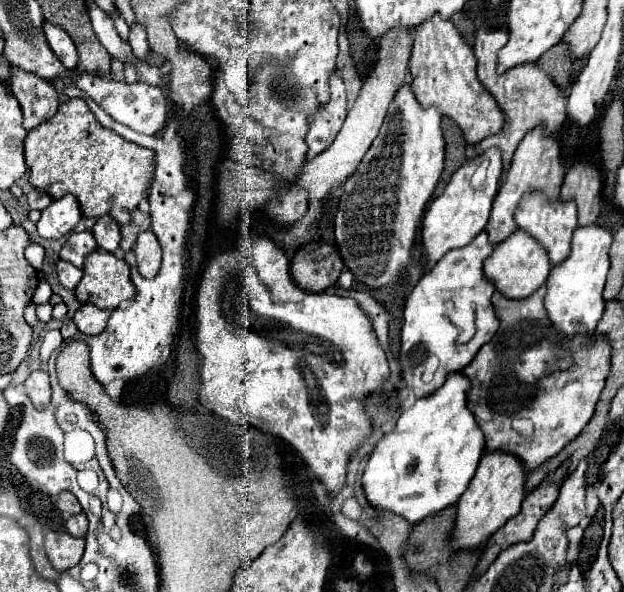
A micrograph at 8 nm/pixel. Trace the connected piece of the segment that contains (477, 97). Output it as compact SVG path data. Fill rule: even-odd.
M433 17L425 21L413 33L413 55L409 59L411 77L413 77L413 91L423 107L437 105L441 115L451 117L463 132L467 143L475 145L489 135L495 135L503 123L503 111L495 103L489 91L477 81L477 59L473 49L463 41L455 25L447 19ZM445 63L453 63L445 67Z

